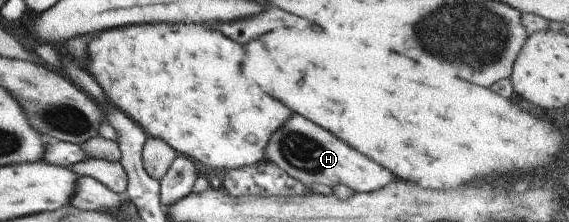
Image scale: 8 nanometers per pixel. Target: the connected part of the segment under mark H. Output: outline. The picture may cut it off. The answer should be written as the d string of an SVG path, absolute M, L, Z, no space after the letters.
M291 113L285 124L276 128L265 145L264 157L277 165L284 173L304 186L328 186L345 183L355 193L368 193L386 185L392 175L388 169L382 169L374 161L355 149L348 147L343 141L334 137L328 130L312 123L305 117Z

